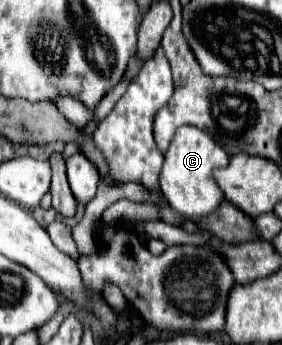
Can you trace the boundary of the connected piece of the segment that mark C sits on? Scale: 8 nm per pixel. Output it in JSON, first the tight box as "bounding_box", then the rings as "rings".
{"bounding_box":[159,125,229,221],"rings":[[[183,125],[175,131],[175,137],[169,145],[169,151],[165,153],[165,163],[161,169],[161,181],[159,187],[163,195],[167,197],[171,209],[175,209],[181,217],[199,221],[221,205],[225,199],[225,193],[219,189],[219,185],[213,179],[213,169],[217,167],[227,167],[229,155],[225,149],[221,149],[205,131],[193,127],[193,125]]]}

